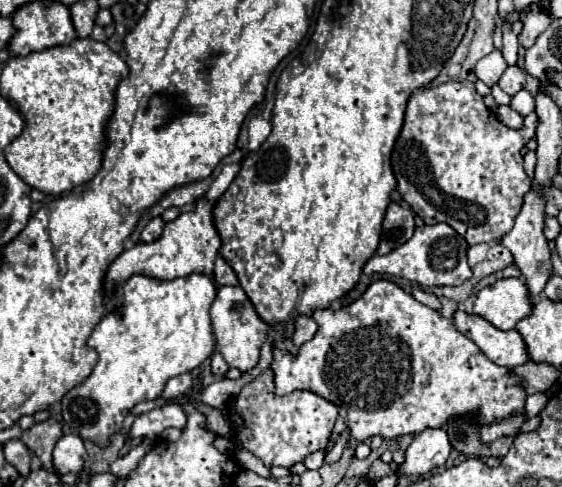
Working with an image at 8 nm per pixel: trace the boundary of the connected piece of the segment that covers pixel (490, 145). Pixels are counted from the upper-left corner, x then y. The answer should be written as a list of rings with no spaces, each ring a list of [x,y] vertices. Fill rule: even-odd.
[[[452,80],[436,88],[420,88],[408,100],[404,128],[392,152],[392,168],[398,180],[398,192],[414,210],[414,214],[418,214],[426,224],[450,222],[450,226],[464,236],[470,246],[480,242],[498,242],[512,230],[524,192],[530,188],[530,178],[524,172],[520,148],[532,138],[534,130],[534,112],[518,130],[504,126],[498,116],[486,108],[482,96],[468,80]]]

